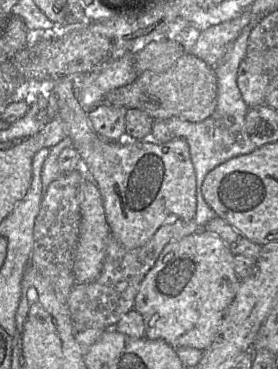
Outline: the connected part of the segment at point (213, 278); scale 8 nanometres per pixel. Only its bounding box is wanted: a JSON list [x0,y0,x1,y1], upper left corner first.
[134,229,241,350]

